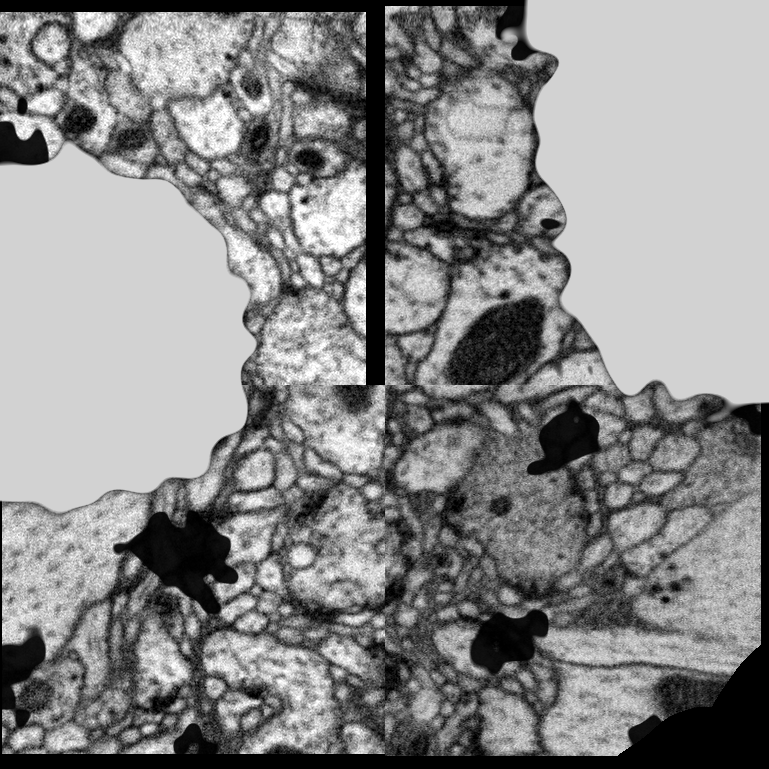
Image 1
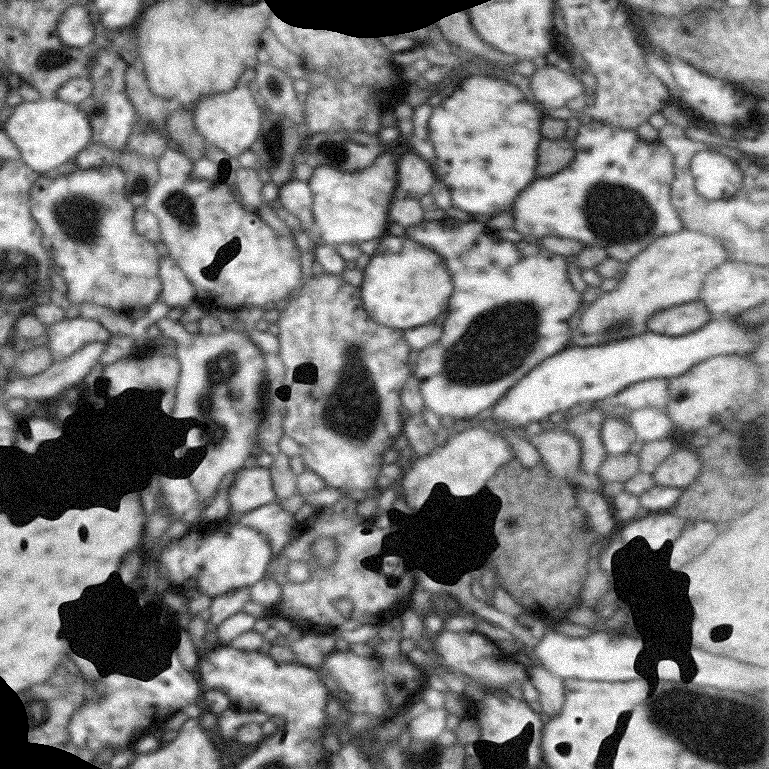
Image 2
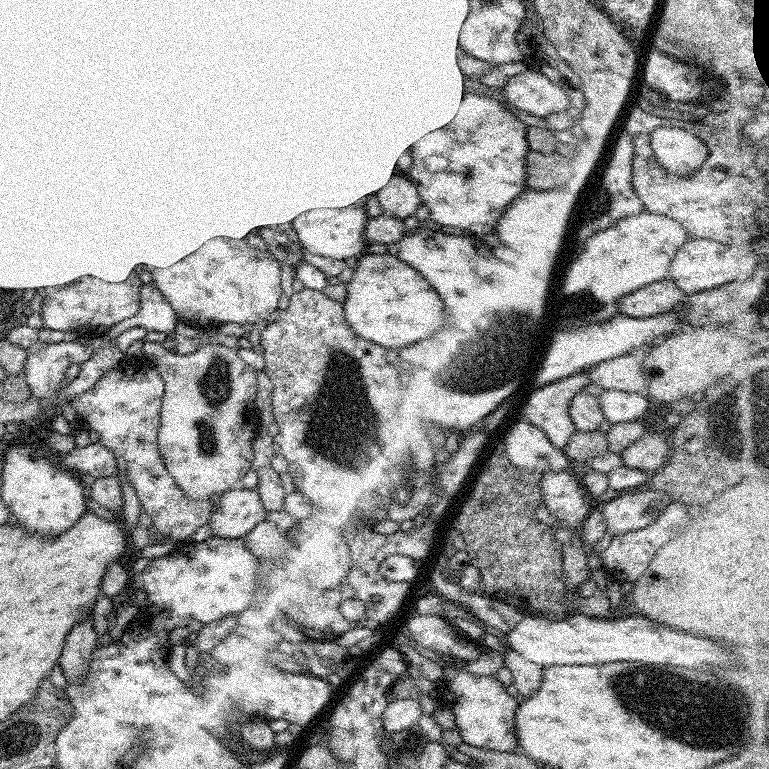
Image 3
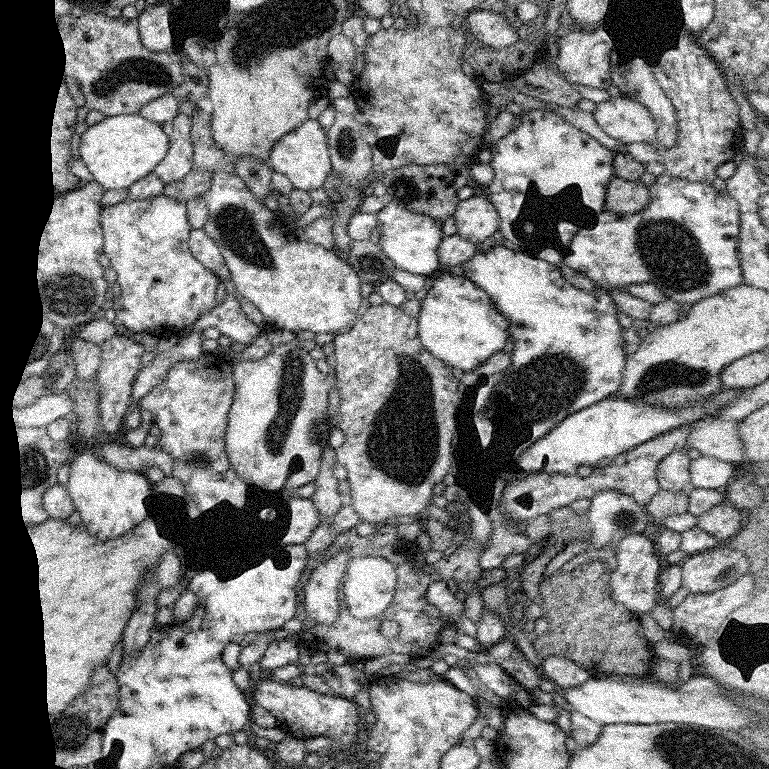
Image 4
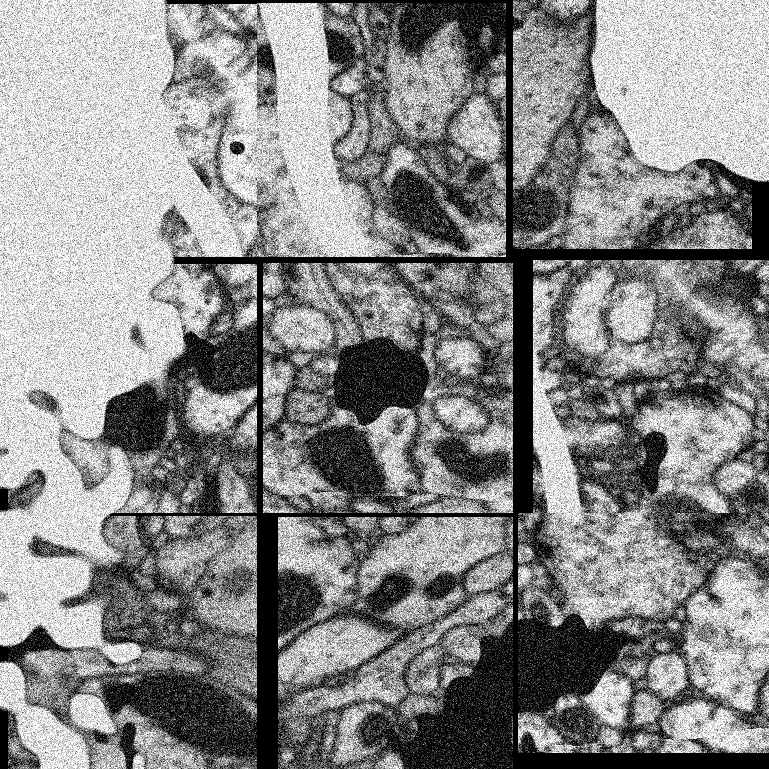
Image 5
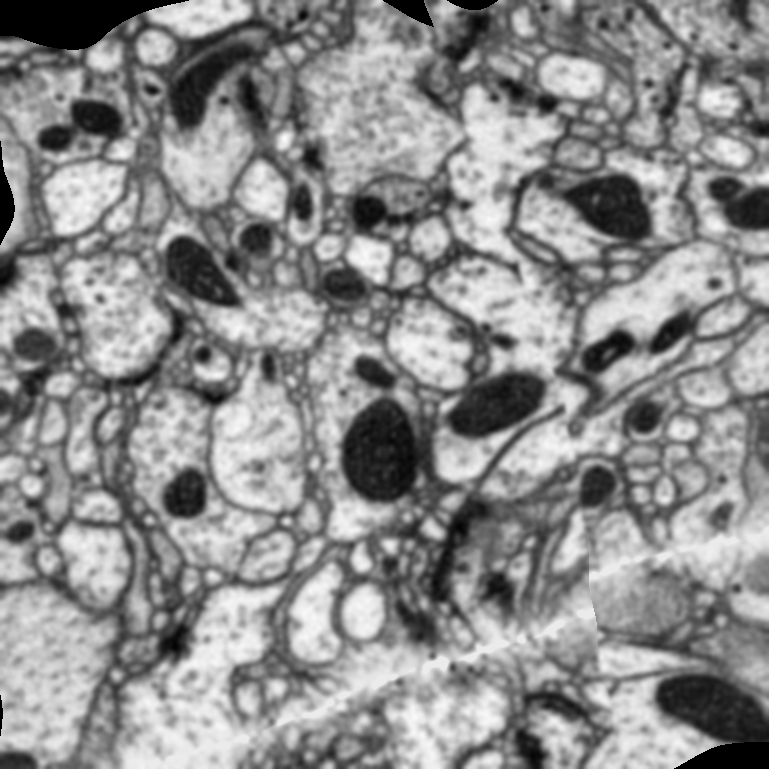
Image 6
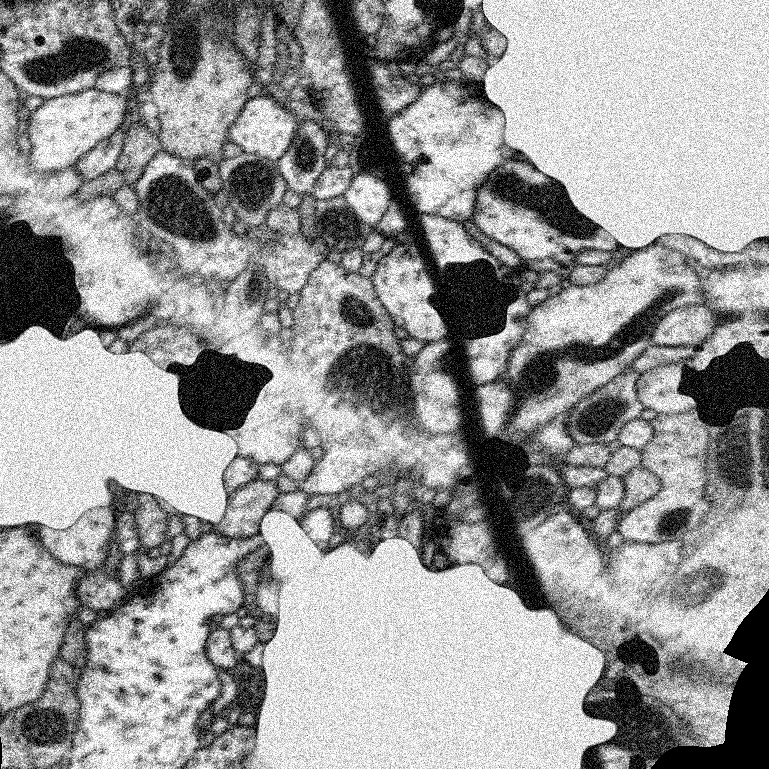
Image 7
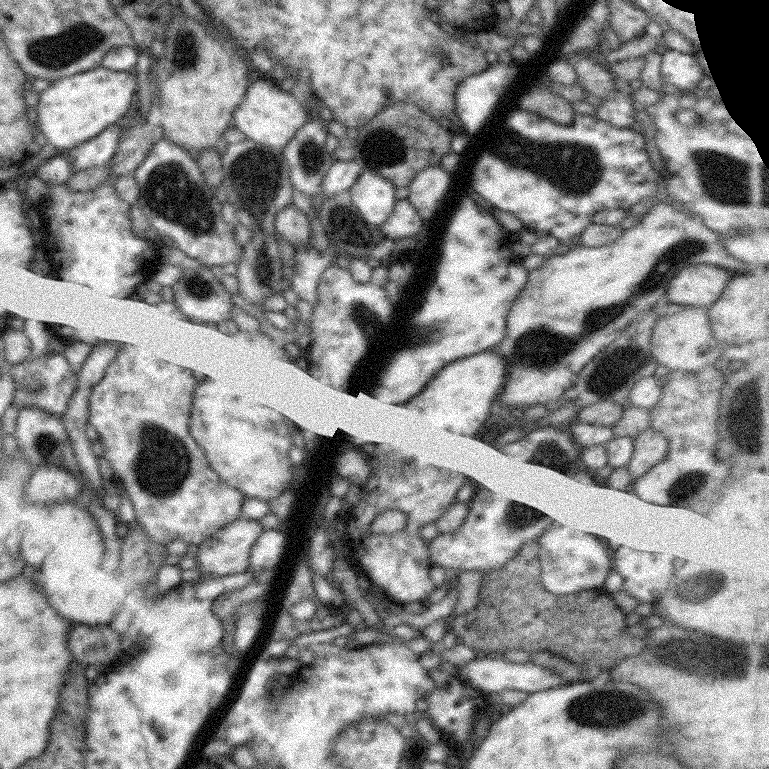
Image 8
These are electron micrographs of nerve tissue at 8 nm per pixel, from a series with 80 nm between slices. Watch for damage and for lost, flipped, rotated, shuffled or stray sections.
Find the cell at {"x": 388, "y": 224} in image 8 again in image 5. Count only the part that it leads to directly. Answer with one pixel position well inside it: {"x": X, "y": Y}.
{"x": 646, "y": 707}

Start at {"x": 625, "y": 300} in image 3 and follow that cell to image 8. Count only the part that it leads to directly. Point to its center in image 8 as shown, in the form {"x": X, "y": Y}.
{"x": 697, "y": 286}

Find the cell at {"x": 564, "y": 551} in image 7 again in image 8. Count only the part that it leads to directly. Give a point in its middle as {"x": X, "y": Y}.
{"x": 573, "y": 559}

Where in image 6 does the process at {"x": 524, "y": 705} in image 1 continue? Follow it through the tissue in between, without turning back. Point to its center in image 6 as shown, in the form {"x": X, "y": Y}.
{"x": 556, "y": 739}

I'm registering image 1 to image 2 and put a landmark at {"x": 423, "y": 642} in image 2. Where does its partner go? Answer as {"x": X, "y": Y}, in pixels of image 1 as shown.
{"x": 414, "y": 628}

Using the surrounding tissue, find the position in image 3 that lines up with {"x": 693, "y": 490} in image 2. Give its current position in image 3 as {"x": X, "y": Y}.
{"x": 667, "y": 471}

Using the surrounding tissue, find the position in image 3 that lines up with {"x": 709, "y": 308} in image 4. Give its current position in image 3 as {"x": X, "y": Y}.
{"x": 607, "y": 241}

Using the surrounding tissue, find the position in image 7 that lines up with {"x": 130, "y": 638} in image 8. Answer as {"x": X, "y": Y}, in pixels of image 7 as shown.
{"x": 125, "y": 588}

